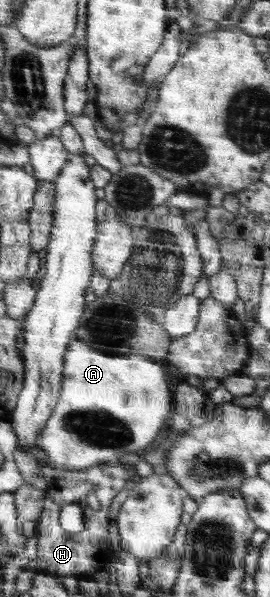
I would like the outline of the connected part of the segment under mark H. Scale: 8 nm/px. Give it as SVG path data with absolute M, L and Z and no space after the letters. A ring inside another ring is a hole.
M96 464L82 470L65 470L53 478L47 488L44 510L37 523L38 558L35 570L52 578L62 578L73 575L76 577L91 577L98 570L107 569L114 562L114 554L108 537L108 516L112 498L127 488L127 481L122 472L116 470L118 466L111 464ZM78 503L86 514L85 527L77 533L68 534L59 519L61 508L65 504Z

